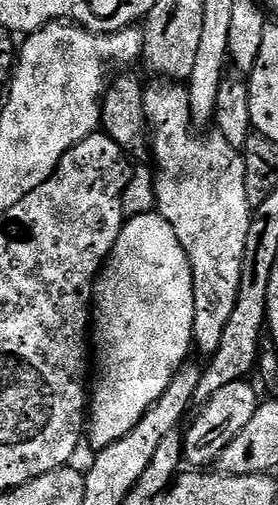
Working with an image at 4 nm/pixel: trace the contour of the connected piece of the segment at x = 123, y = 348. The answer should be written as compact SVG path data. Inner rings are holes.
M158 211L142 213L136 217L127 217L123 222L123 229L117 235L117 243L112 247L111 254L103 262L103 267L95 279L95 295L93 298L93 369L94 372L96 369L99 374L96 377L94 374L93 388L89 393L89 441L91 437L92 450L98 451L117 443L117 439L129 435L129 431L133 431L133 427L137 427L137 423L141 423L141 419L151 410L153 403L157 403L157 399L161 399L161 395L165 395L165 387L169 387L169 383L175 378L179 368L190 358L187 356L193 353L194 339L195 288L193 287L193 271L185 253L185 247L179 242L177 231Z

